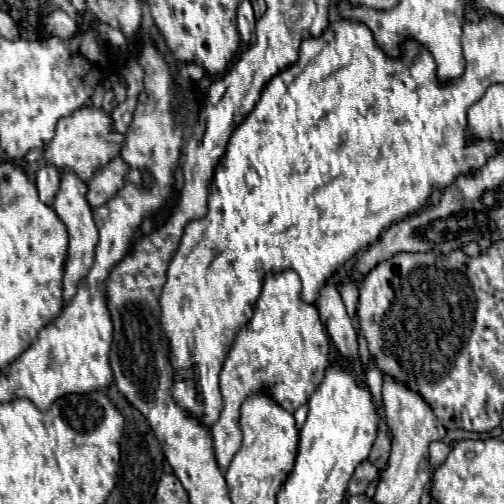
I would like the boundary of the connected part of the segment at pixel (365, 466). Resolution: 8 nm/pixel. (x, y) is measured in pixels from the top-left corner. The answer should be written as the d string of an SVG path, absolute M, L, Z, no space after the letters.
M365 461L365 463L361 463L357 469L355 469L355 473L353 473L353 477L351 477L351 481L349 481L349 493L363 493L367 487L369 487L369 483L377 477L377 469L375 469L375 465L371 463L371 461Z

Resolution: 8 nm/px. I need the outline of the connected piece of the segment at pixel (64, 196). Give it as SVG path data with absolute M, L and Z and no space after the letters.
M63 171L61 175L61 187L59 193L55 195L53 201L53 211L57 213L57 217L65 223L67 233L69 233L69 249L67 249L67 259L65 259L65 275L63 275L63 305L69 303L69 299L77 293L77 283L79 279L83 279L95 259L95 247L97 247L97 227L91 215L91 207L87 205L85 199L85 183L79 181L71 171Z

